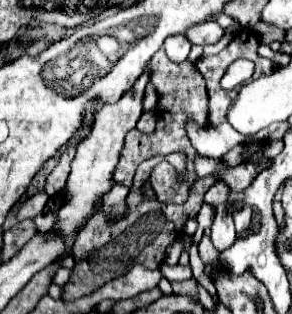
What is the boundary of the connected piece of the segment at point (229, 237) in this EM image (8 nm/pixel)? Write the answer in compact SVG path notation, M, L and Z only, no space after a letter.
M219 205L211 225L211 239L219 251L225 251L235 243L235 225L233 225L233 207Z

